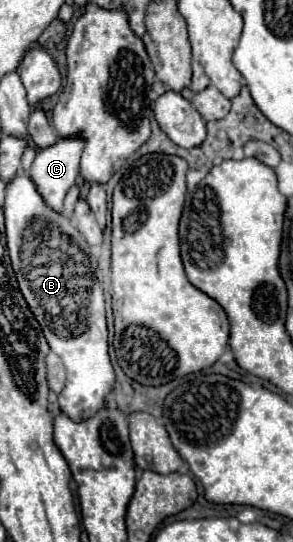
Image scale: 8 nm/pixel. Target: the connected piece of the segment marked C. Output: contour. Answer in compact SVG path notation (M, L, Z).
M81 135L59 137L53 145L39 149L31 165L31 179L39 187L39 193L55 211L63 211L63 197L77 183L79 159L85 147Z

